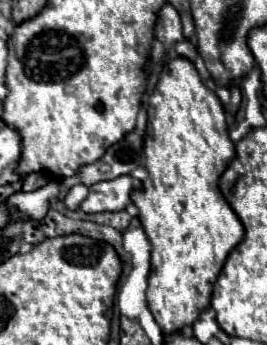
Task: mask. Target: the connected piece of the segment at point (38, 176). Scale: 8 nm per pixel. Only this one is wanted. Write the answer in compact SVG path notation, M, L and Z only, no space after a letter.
M29 173L23 181L23 191L35 191L39 187L43 187L49 181L49 177L45 173Z

